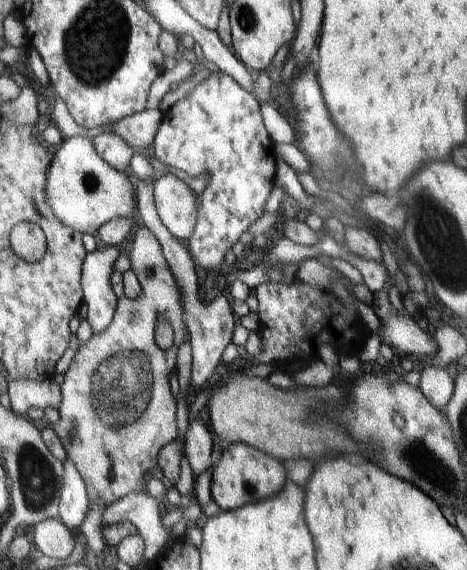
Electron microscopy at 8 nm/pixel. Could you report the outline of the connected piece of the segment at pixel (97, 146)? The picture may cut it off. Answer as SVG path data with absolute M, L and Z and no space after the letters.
M101 133L96 136L92 143L96 153L104 160L110 167L114 167L120 173L128 172L130 161L136 151L116 133Z

